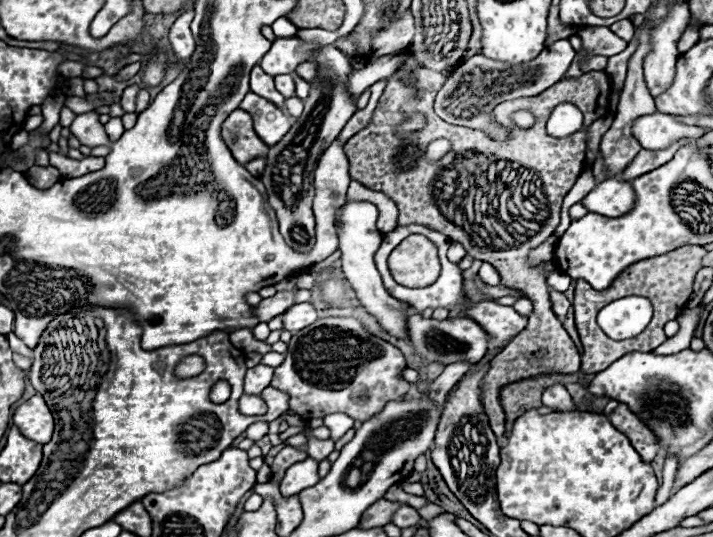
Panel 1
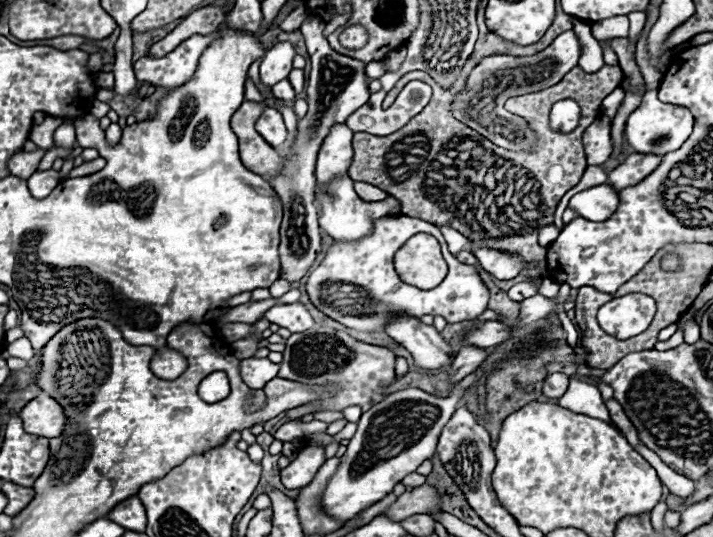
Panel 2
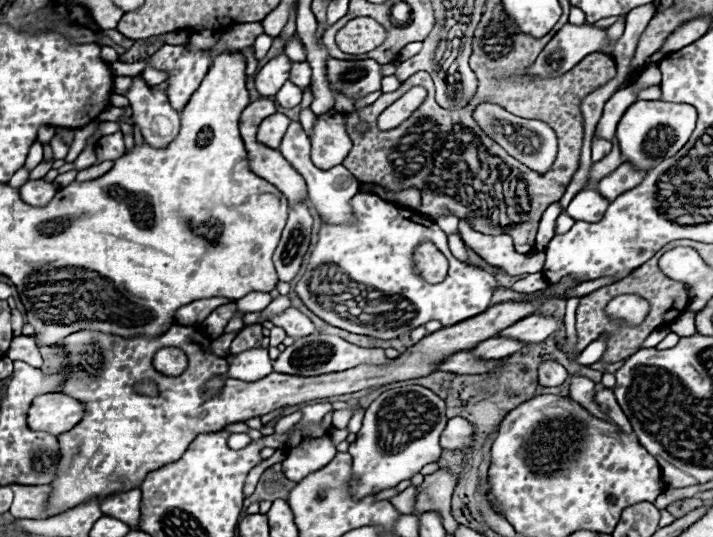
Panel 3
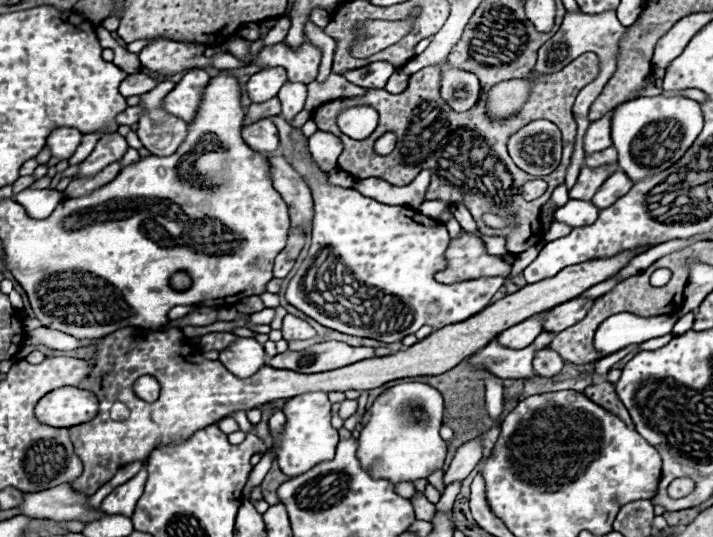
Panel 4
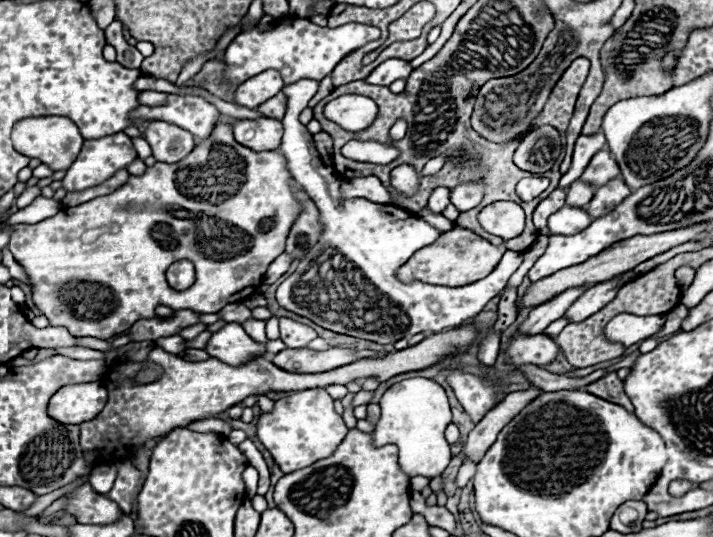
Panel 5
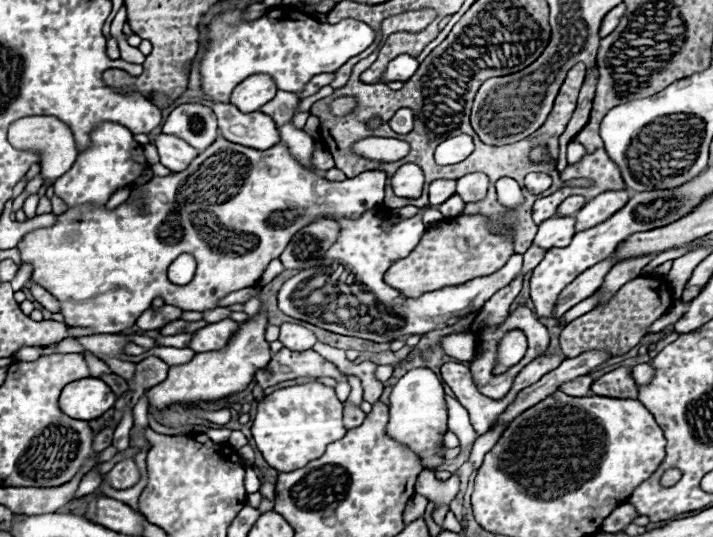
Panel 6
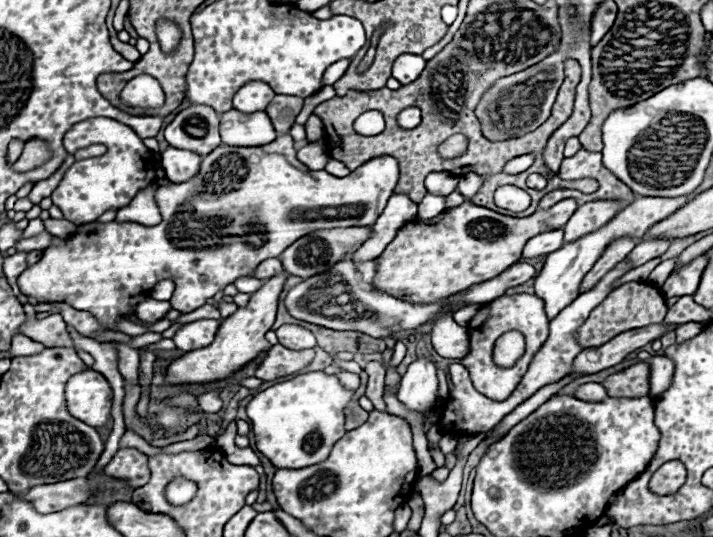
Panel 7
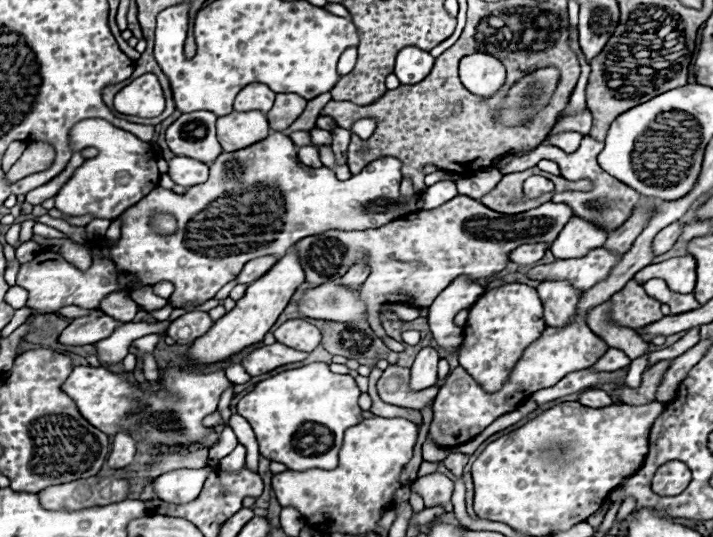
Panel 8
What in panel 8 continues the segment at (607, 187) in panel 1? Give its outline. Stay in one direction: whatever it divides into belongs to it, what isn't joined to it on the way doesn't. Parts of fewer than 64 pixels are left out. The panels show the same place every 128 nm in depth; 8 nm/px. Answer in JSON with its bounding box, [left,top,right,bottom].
[510,242,550,266]

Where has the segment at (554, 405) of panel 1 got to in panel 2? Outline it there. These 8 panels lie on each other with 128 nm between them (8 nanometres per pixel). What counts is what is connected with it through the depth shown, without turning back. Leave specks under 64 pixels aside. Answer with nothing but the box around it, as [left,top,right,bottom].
[544,372,568,400]

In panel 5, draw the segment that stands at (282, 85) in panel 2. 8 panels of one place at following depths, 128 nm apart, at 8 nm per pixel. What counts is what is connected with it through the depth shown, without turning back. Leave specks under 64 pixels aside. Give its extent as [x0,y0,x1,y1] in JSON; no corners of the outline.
[276,80,522,344]

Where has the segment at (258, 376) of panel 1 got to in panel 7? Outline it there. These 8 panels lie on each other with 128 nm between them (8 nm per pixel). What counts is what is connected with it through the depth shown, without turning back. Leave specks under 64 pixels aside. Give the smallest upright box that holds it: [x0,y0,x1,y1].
[172,320,222,352]

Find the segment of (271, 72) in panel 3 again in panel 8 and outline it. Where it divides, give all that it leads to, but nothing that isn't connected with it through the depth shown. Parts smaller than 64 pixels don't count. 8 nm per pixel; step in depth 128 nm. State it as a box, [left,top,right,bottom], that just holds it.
[234,82,274,112]

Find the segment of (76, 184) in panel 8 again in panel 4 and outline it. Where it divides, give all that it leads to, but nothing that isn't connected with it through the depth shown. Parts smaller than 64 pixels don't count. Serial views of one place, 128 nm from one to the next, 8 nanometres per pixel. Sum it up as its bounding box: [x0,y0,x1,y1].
[76,132,128,178]

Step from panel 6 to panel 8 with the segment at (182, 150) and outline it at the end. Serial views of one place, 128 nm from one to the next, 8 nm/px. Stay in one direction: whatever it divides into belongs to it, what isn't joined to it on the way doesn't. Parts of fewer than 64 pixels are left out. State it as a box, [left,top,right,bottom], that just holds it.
[168,156,208,188]

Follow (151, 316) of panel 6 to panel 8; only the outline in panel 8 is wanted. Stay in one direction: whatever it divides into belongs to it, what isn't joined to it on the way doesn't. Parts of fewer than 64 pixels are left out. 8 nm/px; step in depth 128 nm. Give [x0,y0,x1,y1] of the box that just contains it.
[130,286,168,312]

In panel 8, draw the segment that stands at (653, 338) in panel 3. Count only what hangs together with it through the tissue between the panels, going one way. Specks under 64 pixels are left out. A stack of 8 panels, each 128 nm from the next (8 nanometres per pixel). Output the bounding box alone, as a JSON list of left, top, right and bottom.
[578,388,612,408]

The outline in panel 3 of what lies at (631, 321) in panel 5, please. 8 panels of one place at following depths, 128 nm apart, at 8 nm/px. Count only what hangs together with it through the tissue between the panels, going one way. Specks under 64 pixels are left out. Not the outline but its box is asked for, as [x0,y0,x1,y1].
[576,338,606,366]

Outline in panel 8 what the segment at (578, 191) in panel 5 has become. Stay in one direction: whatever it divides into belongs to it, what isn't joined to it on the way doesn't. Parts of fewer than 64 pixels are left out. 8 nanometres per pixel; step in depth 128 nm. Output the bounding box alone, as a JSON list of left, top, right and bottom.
[294,196,572,339]

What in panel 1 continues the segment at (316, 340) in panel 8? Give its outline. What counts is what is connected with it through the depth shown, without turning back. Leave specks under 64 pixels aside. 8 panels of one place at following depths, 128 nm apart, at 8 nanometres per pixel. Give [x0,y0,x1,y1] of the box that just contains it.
[280,302,316,332]

